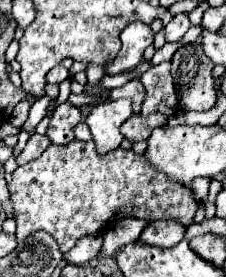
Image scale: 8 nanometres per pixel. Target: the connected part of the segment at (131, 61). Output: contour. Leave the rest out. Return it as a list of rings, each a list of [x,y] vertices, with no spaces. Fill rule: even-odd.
[[[141,21],[129,23],[121,31],[121,49],[109,63],[105,63],[107,73],[115,75],[115,73],[123,73],[137,67],[139,61],[143,59],[143,51],[153,43],[153,35],[155,33],[149,25]]]

